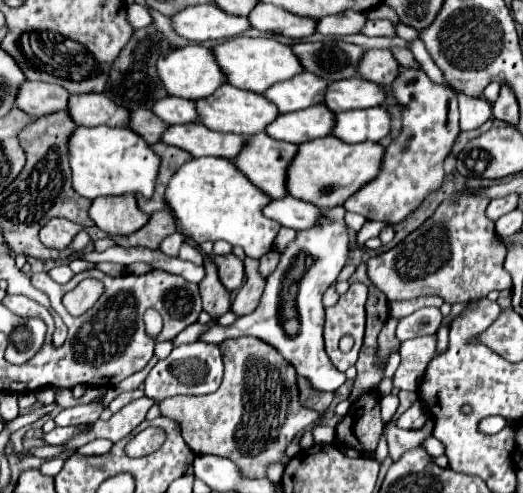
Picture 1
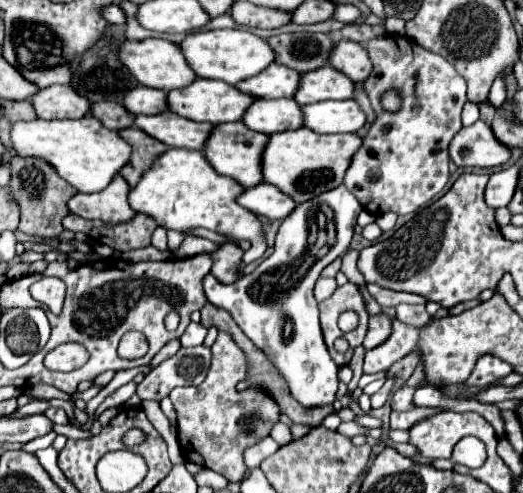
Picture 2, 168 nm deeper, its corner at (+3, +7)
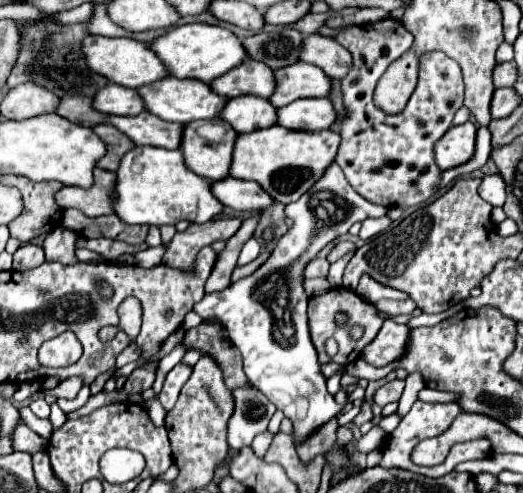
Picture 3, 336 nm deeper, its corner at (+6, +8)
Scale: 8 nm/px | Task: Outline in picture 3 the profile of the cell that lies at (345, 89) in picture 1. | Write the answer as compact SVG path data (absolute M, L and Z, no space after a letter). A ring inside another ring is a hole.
M296 62L292 66L274 70L276 88L268 98L272 106L280 108L298 98L322 98L330 92L330 80L318 66Z

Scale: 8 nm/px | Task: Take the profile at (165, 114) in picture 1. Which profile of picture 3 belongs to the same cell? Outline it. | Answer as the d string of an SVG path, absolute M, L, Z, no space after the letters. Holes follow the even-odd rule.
M106 84L94 94L92 108L102 114L136 116L144 110L144 104L140 102L140 96L136 94L136 90L124 90L124 86Z

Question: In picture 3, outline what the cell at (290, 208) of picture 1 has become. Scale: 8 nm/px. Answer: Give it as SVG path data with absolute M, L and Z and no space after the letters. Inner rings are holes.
M224 178L212 182L212 194L228 208L232 210L264 210L268 208L274 200L256 186L256 182L248 180L238 180L238 178Z

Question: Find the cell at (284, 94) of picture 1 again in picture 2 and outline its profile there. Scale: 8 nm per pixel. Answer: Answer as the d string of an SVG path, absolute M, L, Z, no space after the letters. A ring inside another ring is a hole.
M273 63L261 75L245 79L235 87L243 93L249 93L255 99L281 99L281 97L295 97L299 83L301 83L301 75L297 71Z

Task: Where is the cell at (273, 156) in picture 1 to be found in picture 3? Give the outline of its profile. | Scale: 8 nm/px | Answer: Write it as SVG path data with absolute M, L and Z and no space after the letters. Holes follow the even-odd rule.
M220 120L184 124L180 152L188 170L216 182L228 176L228 166L232 162L232 142L236 140L236 132L232 130L232 126L222 122L224 136L220 140L208 140L206 136L198 134L198 128L204 124L220 124Z

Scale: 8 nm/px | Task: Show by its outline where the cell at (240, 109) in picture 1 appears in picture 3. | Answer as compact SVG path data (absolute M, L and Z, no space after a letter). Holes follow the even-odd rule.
M166 76L158 82L152 82L148 86L140 86L138 90L138 96L142 98L144 102L144 110L148 110L150 114L162 118L162 120L168 120L168 122L192 122L192 120L202 120L202 118L218 118L220 110L224 108L224 102L228 98L224 96L218 96L210 90L208 84L204 82L196 82L196 80L178 80L178 78L172 78L172 76Z

